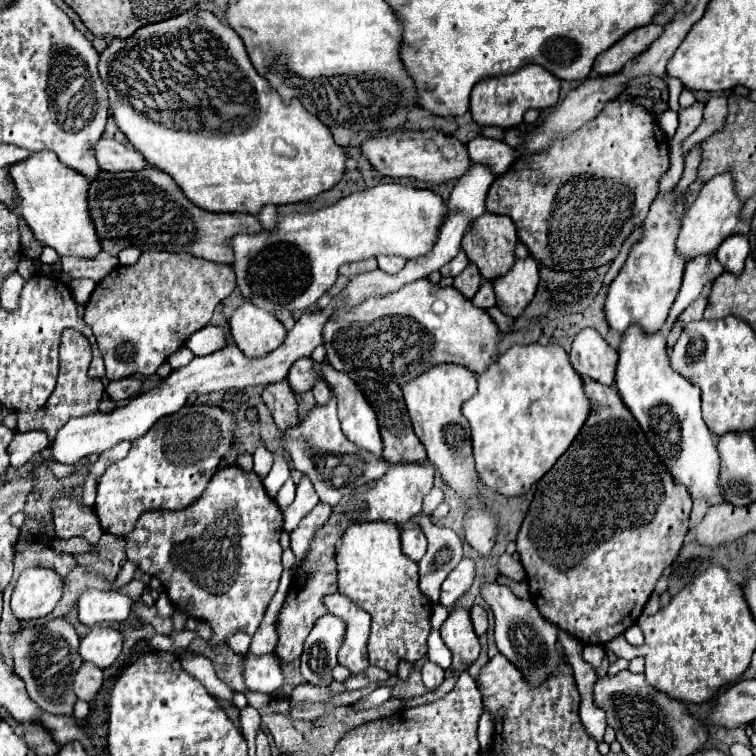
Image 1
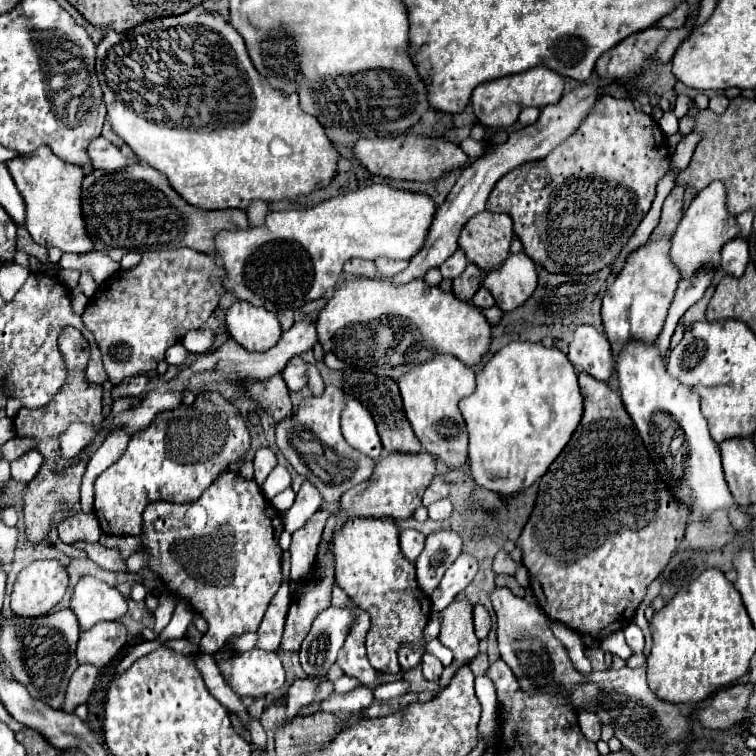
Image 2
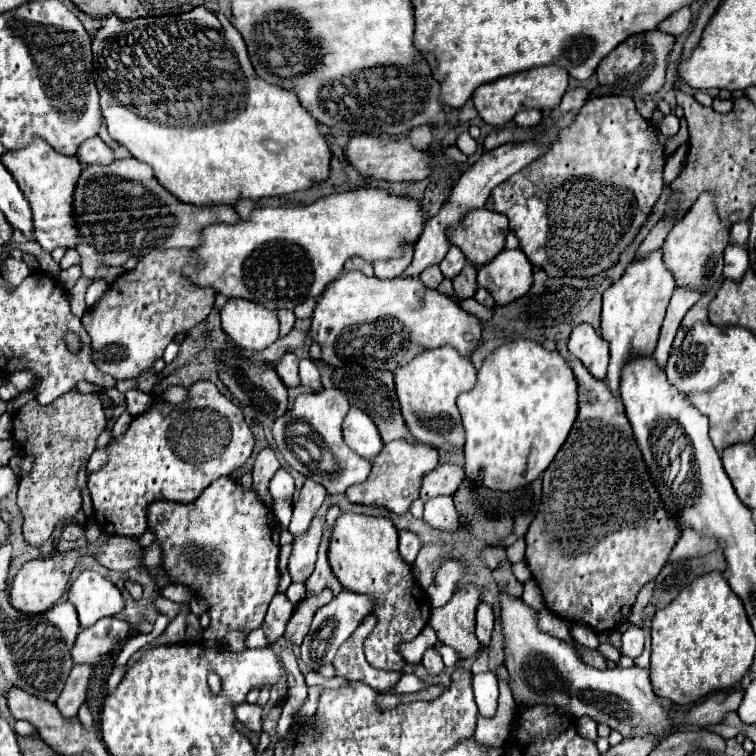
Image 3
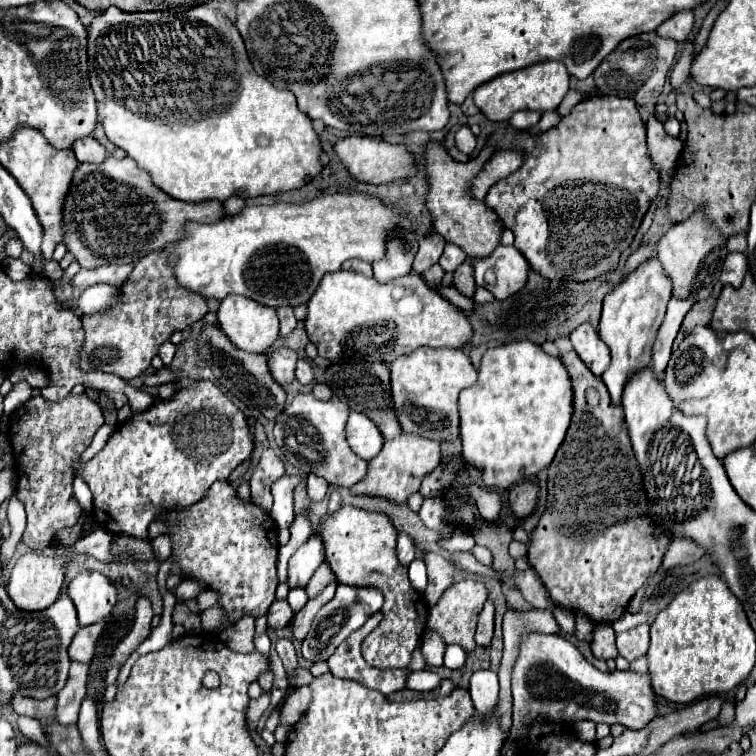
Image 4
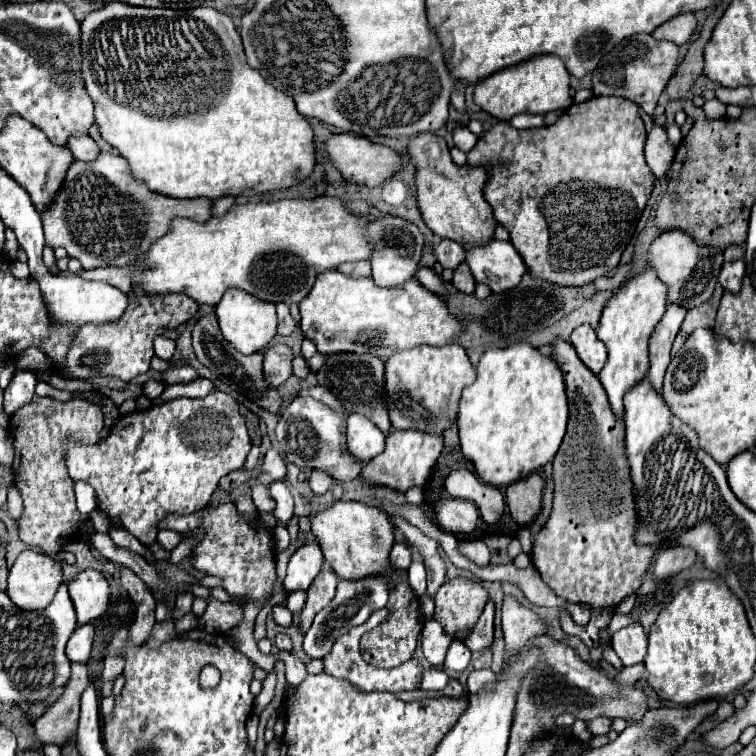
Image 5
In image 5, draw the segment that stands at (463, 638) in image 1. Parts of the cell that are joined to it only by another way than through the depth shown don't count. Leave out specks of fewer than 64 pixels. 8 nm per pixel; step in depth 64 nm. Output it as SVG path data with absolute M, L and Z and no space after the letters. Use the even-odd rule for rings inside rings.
M466 578L446 580L434 596L434 620L444 624L450 636L464 638L474 622L480 618L486 600L488 592L480 584Z

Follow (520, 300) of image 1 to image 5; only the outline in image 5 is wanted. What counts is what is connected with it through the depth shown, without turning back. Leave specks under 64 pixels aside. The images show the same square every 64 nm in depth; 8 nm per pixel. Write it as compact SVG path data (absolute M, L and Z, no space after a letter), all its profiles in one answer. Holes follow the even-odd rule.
M490 240L488 244L472 244L466 248L466 264L470 266L474 278L492 288L492 292L504 292L514 288L520 282L520 276L526 272L524 260L516 252L516 248L506 240Z

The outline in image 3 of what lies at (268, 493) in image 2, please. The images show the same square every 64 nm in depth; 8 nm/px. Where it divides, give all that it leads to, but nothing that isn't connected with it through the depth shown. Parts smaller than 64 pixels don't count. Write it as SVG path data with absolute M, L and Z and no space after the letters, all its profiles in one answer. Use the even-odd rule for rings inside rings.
M282 468L276 472L272 484L270 484L270 494L274 498L272 512L278 518L282 528L288 528L290 518L292 518L292 494L294 494L294 478Z

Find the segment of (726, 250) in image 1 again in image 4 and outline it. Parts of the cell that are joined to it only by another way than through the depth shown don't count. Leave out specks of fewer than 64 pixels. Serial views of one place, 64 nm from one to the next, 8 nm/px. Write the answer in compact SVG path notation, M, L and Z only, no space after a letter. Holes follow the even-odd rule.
M728 254L726 262L722 266L720 282L728 284L732 288L740 288L744 274L746 274L746 256L744 254Z

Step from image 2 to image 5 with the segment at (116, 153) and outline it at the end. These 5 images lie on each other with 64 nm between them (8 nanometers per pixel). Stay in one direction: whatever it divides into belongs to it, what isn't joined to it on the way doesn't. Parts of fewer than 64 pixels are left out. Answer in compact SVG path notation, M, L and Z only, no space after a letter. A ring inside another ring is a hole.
M72 134L68 138L66 146L70 148L70 152L76 160L94 160L100 154L96 142L88 134Z

